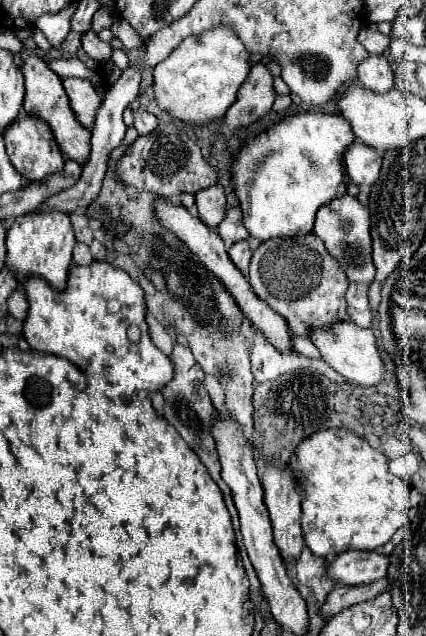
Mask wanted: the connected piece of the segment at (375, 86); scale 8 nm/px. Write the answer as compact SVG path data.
M370 55L358 65L358 81L364 89L374 93L386 93L394 87L394 75L384 55Z

